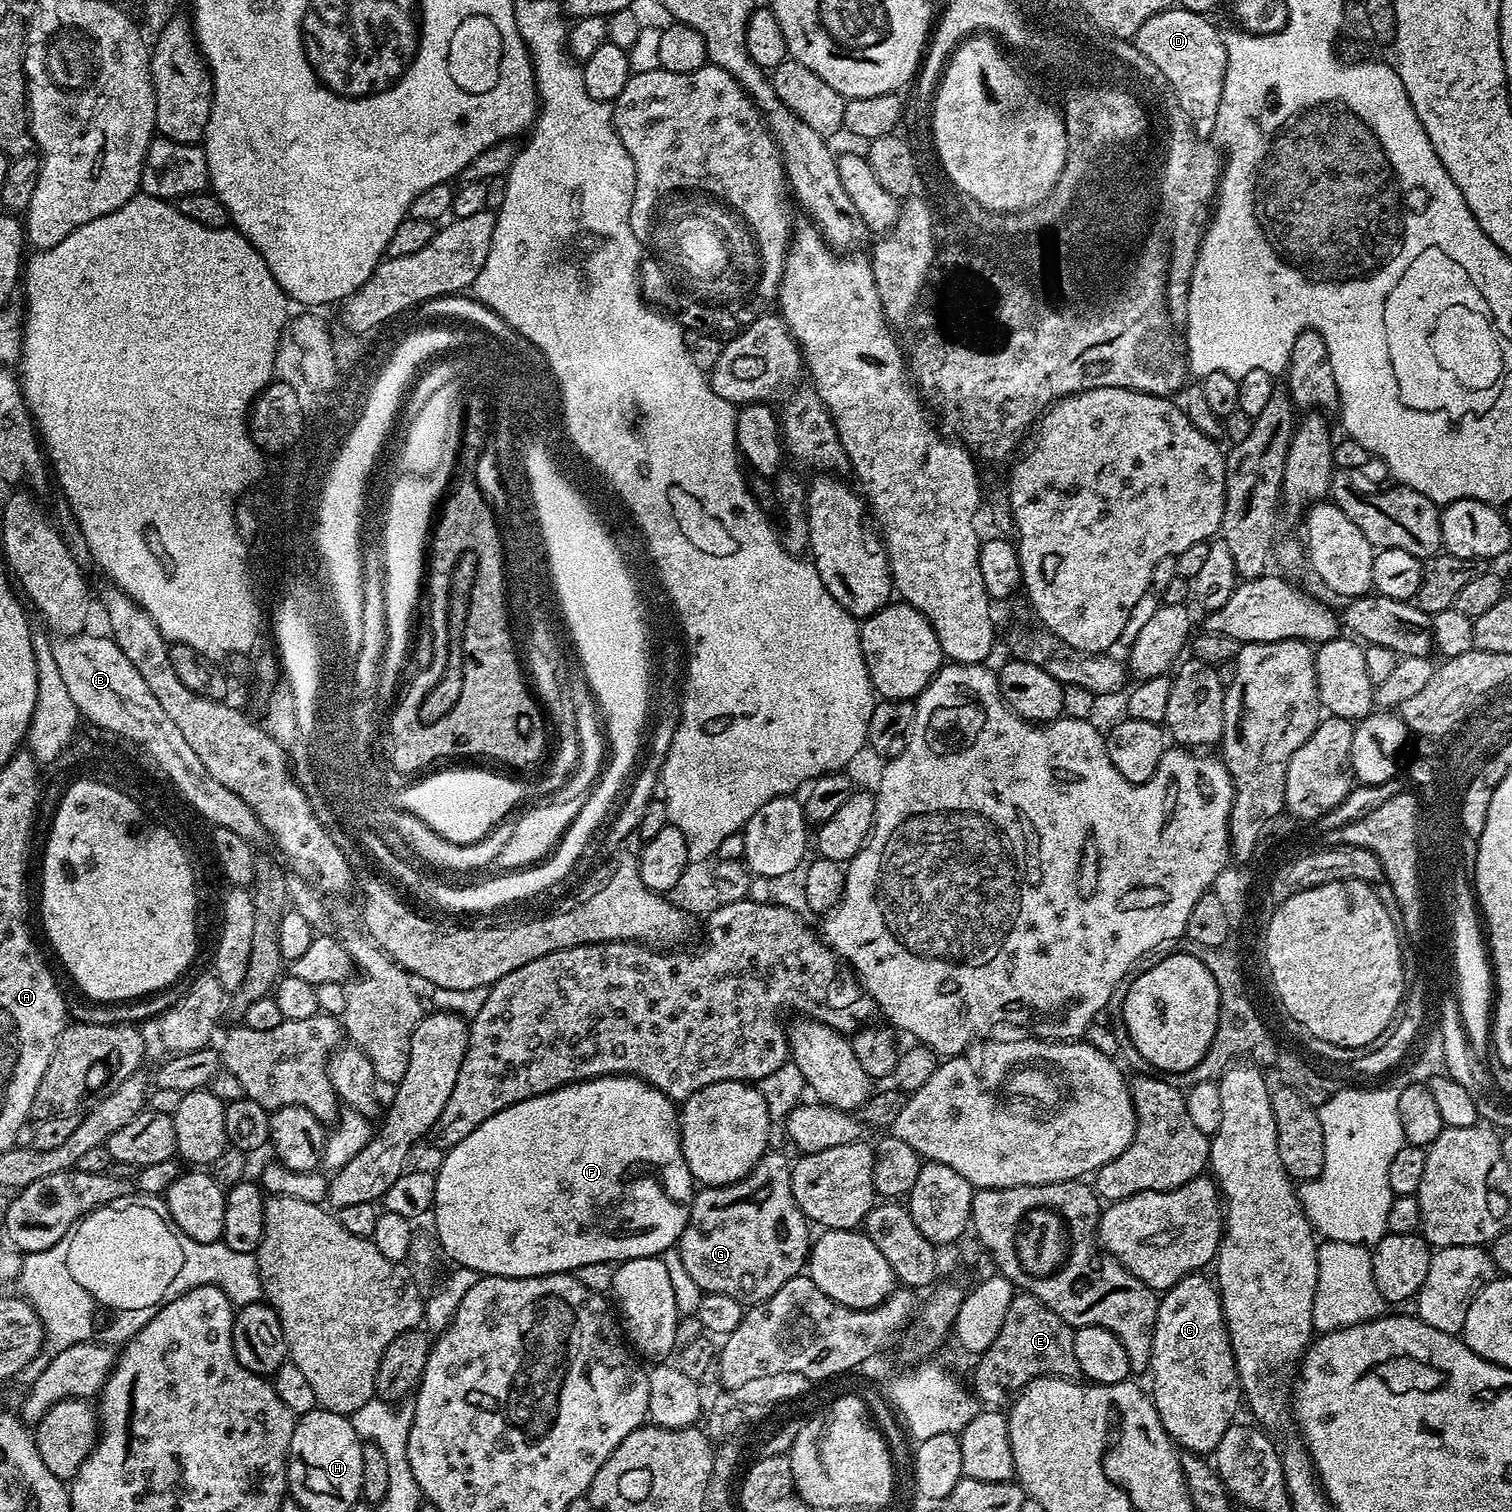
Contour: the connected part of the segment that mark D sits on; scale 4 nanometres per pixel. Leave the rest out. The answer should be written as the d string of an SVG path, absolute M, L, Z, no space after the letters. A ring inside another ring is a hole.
M1173 6L1146 18L1142 26L1138 26L1134 37L1135 46L1150 61L1161 70L1167 82L1172 87L1174 96L1180 101L1185 117L1191 118L1190 128L1197 137L1208 138L1216 131L1216 115L1218 106L1222 102L1222 90L1226 78L1226 66L1228 65L1228 45L1225 37L1220 37L1220 32L1208 21L1207 15L1191 12L1186 8Z

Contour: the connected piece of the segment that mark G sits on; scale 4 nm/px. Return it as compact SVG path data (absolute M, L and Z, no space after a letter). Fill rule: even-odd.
M769 1150L765 1152L764 1157L756 1163L754 1170L750 1170L750 1174L746 1174L746 1178L742 1178L738 1182L727 1184L721 1188L701 1187L699 1191L693 1195L692 1203L688 1210L688 1224L685 1226L684 1232L678 1241L678 1251L682 1258L683 1265L686 1266L687 1273L690 1274L690 1277L698 1284L704 1294L725 1295L728 1298L736 1299L737 1302L743 1306L751 1306L761 1304L764 1300L769 1300L778 1290L782 1290L782 1286L786 1286L786 1282L790 1282L790 1278L801 1275L801 1273L805 1271L806 1261L810 1251L808 1228L810 1229L810 1221L802 1214L798 1202L794 1202L790 1160L787 1160L780 1152Z

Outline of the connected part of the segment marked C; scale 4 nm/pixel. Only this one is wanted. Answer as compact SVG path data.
M1204 1274L1184 1276L1159 1297L1150 1365L1150 1395L1162 1426L1173 1445L1197 1454L1215 1453L1222 1434L1237 1419L1242 1397L1220 1293L1208 1280Z

